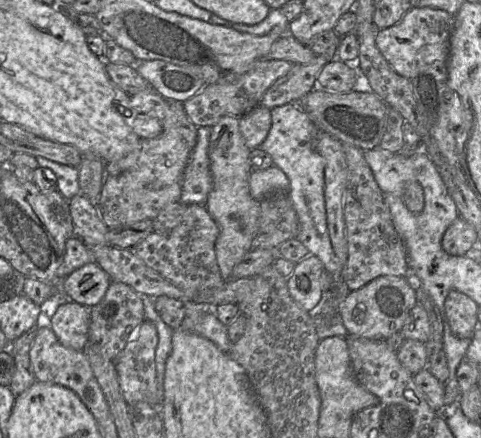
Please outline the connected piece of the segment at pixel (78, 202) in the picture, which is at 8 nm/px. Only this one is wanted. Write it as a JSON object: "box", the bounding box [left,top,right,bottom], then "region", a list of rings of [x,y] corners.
{"box":[69,193,109,248],"region":[[[79,193],[69,200],[69,208],[75,236],[79,237],[87,248],[93,245],[108,245],[106,233],[109,227],[103,222],[94,202]]]}

